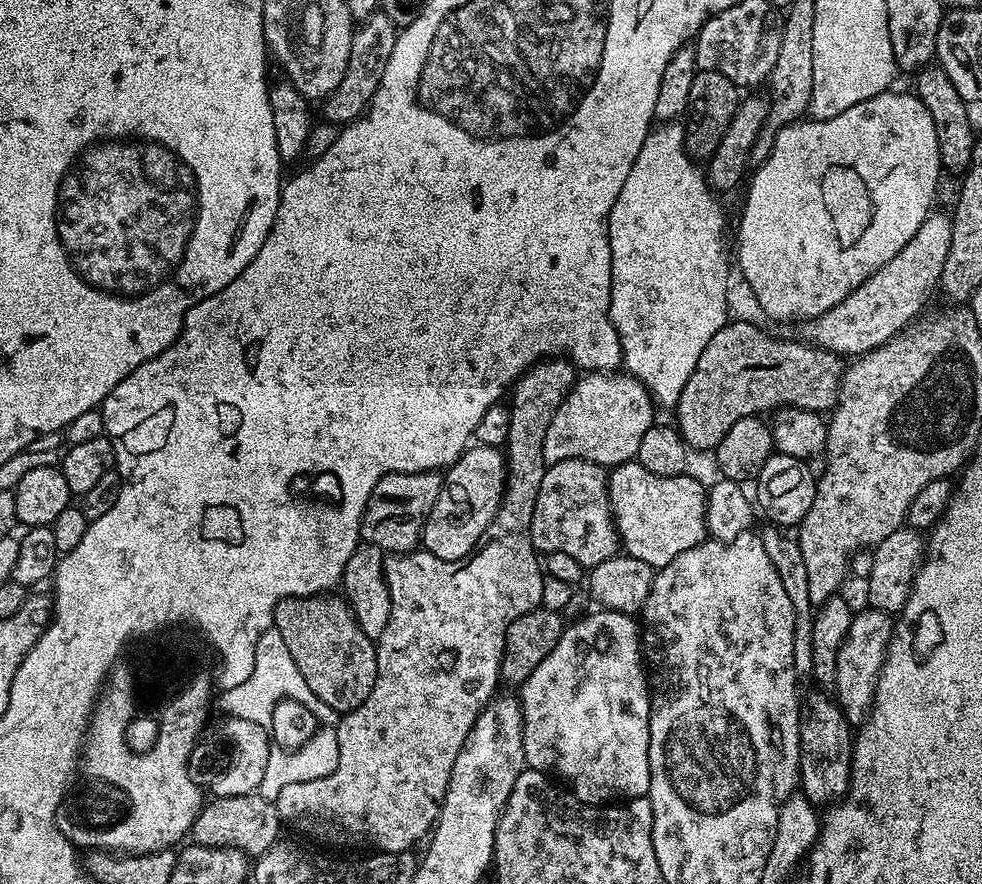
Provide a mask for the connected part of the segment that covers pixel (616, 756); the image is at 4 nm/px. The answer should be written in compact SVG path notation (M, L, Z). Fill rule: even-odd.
M589 611L587 614L581 615L579 619L565 627L562 638L558 638L558 646L554 646L554 650L550 650L550 654L546 658L542 658L542 662L538 662L538 670L534 670L534 674L530 674L530 678L526 678L526 682L519 685L518 699L524 715L525 765L533 772L543 772L559 778L582 802L600 806L605 802L615 801L617 798L630 801L648 795L648 787L650 786L648 751L650 750L650 706L652 705L652 698L642 655L642 632L637 621L635 624L635 619L626 613L595 611L592 613Z

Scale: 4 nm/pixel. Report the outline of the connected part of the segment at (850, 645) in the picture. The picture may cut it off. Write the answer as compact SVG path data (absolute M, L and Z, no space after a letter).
M871 606L857 611L850 622L850 630L838 650L838 666L834 699L844 711L849 725L859 726L868 719L872 711L872 699L876 693L876 680L884 665L884 655L888 653L888 644L892 640L894 620L891 615Z

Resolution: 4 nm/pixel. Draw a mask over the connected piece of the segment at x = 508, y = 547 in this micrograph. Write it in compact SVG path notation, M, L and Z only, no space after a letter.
M545 358L539 364L533 364L511 389L510 426L512 429L506 445L508 481L504 487L504 497L500 503L498 514L490 522L490 526L486 526L482 538L476 543L476 547L469 555L465 556L463 560L446 561L429 552L413 550L403 554L392 554L385 559L384 583L388 586L388 600L392 605L390 606L390 622L386 622L386 630L382 630L380 639L375 641L377 678L374 682L373 692L352 712L345 712L339 717L339 723L335 726L339 751L337 769L329 777L318 778L317 781L297 782L294 785L285 786L278 794L274 801L276 812L285 825L293 824L298 831L305 832L306 835L313 836L314 839L321 840L324 844L337 844L340 847L337 849L340 850L348 847L356 848L352 850L372 849L378 852L406 852L415 849L417 847L415 844L420 839L421 843L431 833L436 820L440 817L440 803L444 801L444 795L450 782L450 774L454 770L454 762L458 758L470 730L475 726L478 714L488 705L488 701L493 699L494 693L497 691L497 689L495 690L496 684L501 683L500 663L504 653L506 630L510 626L510 622L522 618L522 614L542 605L542 582L546 573L542 567L541 557L538 555L536 547L532 545L532 539L528 537L528 527L534 514L534 502L538 502L538 484L542 482L546 467L542 454L546 426L550 426L550 418L554 418L558 406L567 398L568 391L571 390L577 379L578 369L571 360Z

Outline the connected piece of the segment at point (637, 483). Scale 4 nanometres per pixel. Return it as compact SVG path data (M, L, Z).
M640 463L617 464L608 472L608 501L623 551L642 559L654 570L665 568L678 554L704 543L708 527L705 508L708 494L691 474L658 477Z

